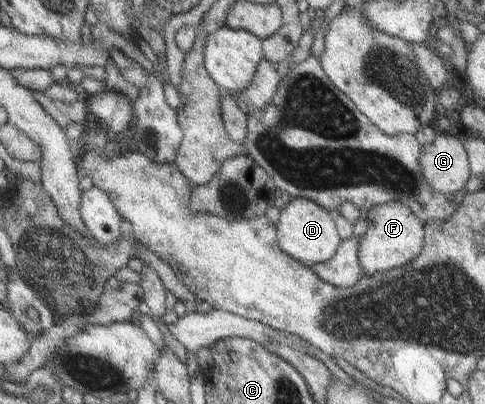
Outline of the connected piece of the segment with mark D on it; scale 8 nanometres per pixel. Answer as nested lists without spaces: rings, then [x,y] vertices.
[[[306,198],[290,199],[286,207],[279,210],[278,222],[274,227],[278,247],[306,267],[328,260],[341,241],[333,223],[333,214]]]

